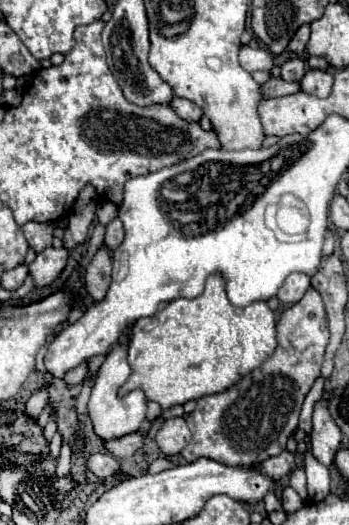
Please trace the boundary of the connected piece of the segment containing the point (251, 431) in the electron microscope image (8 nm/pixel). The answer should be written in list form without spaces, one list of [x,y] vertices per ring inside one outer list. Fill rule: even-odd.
[[[310,287],[296,305],[286,307],[280,315],[276,323],[276,351],[230,389],[198,399],[194,413],[186,417],[192,441],[180,455],[188,463],[198,457],[208,457],[224,465],[258,465],[282,453],[288,437],[298,427],[302,401],[314,379],[320,377],[328,337],[330,331],[322,297]],[[284,377],[292,383],[284,383]]]

